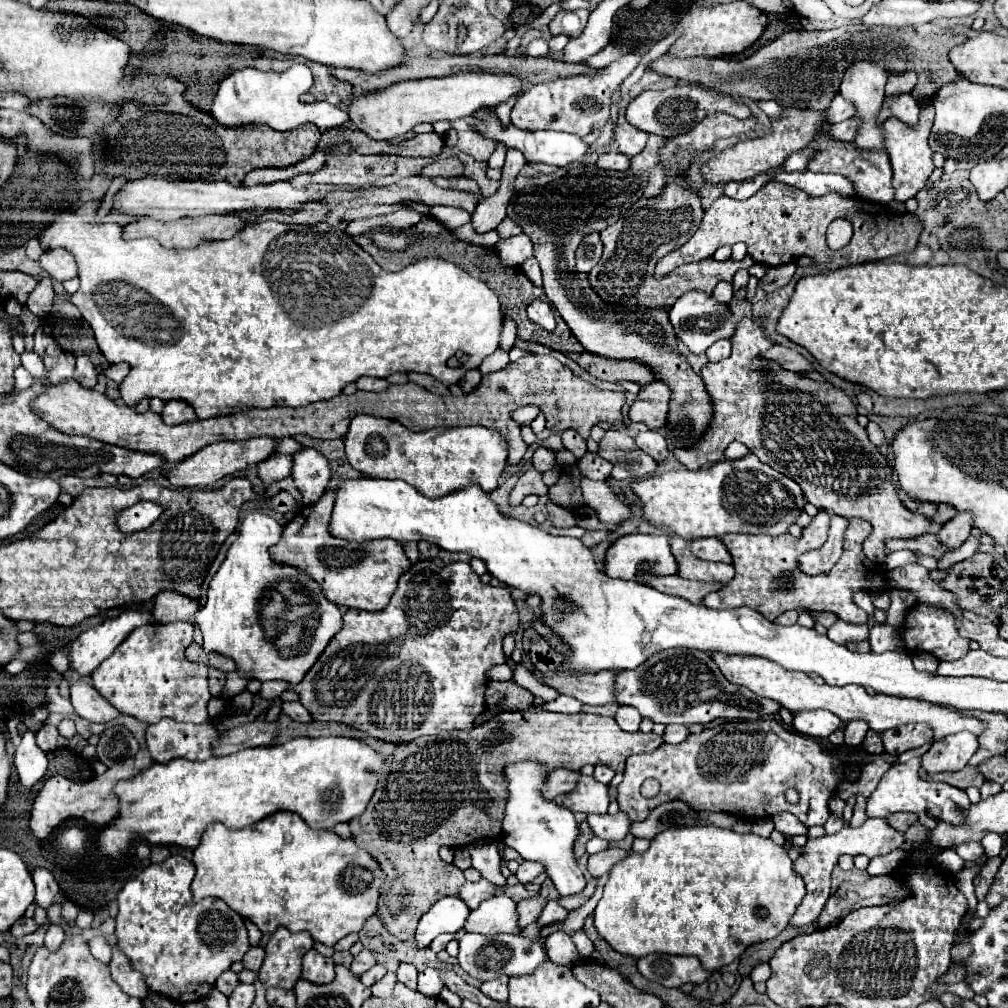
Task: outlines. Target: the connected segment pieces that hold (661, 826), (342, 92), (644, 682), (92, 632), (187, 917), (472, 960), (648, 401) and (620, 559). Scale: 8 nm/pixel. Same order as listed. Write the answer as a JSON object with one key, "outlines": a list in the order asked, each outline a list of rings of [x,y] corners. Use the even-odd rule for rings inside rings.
{"outlines":[[[[674,800],[660,804],[650,812],[650,816],[642,822],[632,824],[632,834],[636,838],[648,838],[652,840],[658,832],[668,830],[668,828],[686,828],[686,826],[696,826],[700,822],[700,814],[690,808],[684,800]]],[[[296,58],[296,62],[306,64],[314,76],[312,88],[306,94],[302,94],[304,104],[312,104],[312,102],[320,102],[320,100],[326,100],[330,104],[342,104],[346,98],[352,100],[352,86],[348,82],[336,80],[330,74],[328,66],[318,64],[318,62],[310,62],[306,58]]],[[[662,650],[646,660],[636,670],[624,670],[616,680],[616,702],[638,708],[644,718],[660,724],[708,724],[716,718],[756,720],[764,714],[774,714],[780,704],[766,700],[748,688],[730,684],[712,656],[700,650]],[[724,684],[724,692],[720,688]]],[[[126,610],[116,618],[110,618],[86,632],[82,632],[70,648],[70,666],[82,674],[88,676],[92,670],[102,664],[120,644],[126,640],[126,636],[136,630],[138,626],[154,622],[152,612],[146,610]]],[[[176,854],[160,864],[146,866],[136,878],[128,880],[118,892],[118,916],[116,916],[116,938],[118,946],[130,958],[132,966],[142,972],[144,982],[152,992],[158,992],[174,1002],[194,1002],[202,1000],[214,986],[216,978],[230,968],[232,962],[242,960],[248,952],[250,942],[244,928],[244,920],[238,912],[228,908],[220,898],[204,898],[202,902],[192,902],[190,884],[196,874],[194,862]]],[[[464,934],[460,940],[460,952],[458,952],[458,964],[460,968],[470,974],[472,978],[478,978],[480,982],[494,980],[496,976],[526,976],[534,972],[542,962],[546,962],[546,948],[544,942],[538,938],[528,938],[524,934],[498,934],[498,936],[482,936],[482,934]]],[[[652,382],[644,386],[638,400],[632,404],[628,418],[632,422],[642,422],[650,430],[662,428],[670,410],[670,388],[664,382]]],[[[630,534],[618,538],[606,552],[606,574],[612,578],[644,582],[652,580],[654,576],[670,576],[678,572],[678,562],[670,552],[670,538],[668,536],[652,536],[652,534]]]]}

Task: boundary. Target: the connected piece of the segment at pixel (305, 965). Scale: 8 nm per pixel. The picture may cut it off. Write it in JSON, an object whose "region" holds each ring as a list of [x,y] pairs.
{"region":[[[308,950],[302,958],[302,978],[314,984],[328,984],[334,980],[334,962],[318,954],[316,950]]]}

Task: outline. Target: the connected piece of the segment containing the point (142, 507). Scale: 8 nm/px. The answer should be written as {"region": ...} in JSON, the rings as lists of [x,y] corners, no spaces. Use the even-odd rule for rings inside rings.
{"region":[[[138,502],[118,514],[118,528],[122,532],[136,532],[148,528],[160,516],[160,512],[162,508],[154,502]]]}

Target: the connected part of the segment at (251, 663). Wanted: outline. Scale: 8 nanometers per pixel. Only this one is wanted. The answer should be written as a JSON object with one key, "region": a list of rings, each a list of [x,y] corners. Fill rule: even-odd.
{"region":[[[250,510],[242,518],[240,534],[236,542],[228,548],[224,562],[218,572],[210,580],[206,604],[198,610],[196,618],[192,618],[195,626],[200,626],[204,634],[204,644],[208,652],[218,652],[230,656],[236,662],[236,668],[244,672],[244,676],[266,680],[288,680],[300,682],[304,674],[312,668],[316,658],[324,652],[326,644],[332,640],[336,632],[342,628],[342,608],[326,596],[322,596],[322,588],[316,580],[312,580],[304,570],[280,564],[270,558],[268,548],[276,544],[282,536],[282,526],[270,514],[260,510]],[[280,580],[294,580],[308,588],[308,596],[318,604],[318,616],[304,616],[296,620],[286,620],[284,616],[276,616],[274,612],[262,612],[262,600],[266,606],[266,588]]]}

